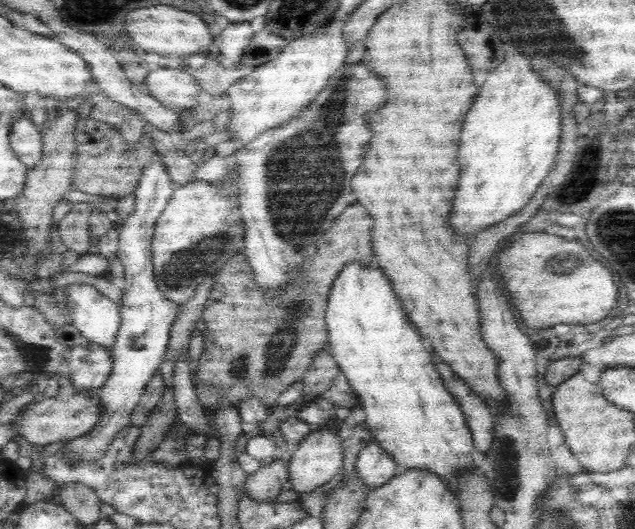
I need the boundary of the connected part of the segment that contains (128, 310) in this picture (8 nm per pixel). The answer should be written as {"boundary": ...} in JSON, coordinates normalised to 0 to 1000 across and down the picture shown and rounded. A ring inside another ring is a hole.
{"boundary":[[[244,285],[228,312],[214,353],[214,386],[208,406],[195,425],[181,422],[187,433],[184,486],[195,503],[194,558],[187,573],[191,611],[180,652],[173,656],[176,694],[173,713],[157,739],[161,784],[154,803],[132,824],[99,841],[94,856],[101,866],[117,866],[129,873],[161,870],[172,853],[186,819],[206,805],[206,786],[224,752],[230,726],[249,705],[266,648],[268,624],[279,599],[280,580],[249,546],[239,503],[239,448],[249,410],[265,389],[274,361],[274,346],[261,323],[254,293]]]}

